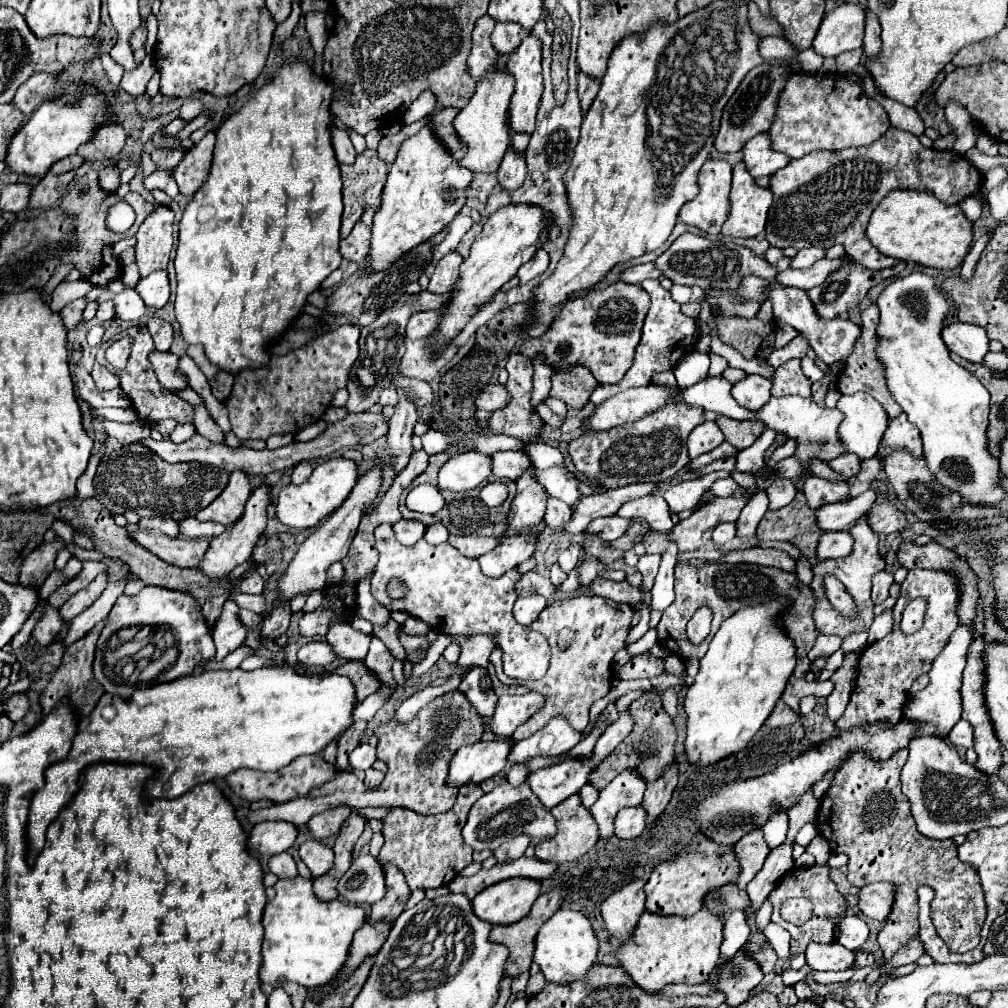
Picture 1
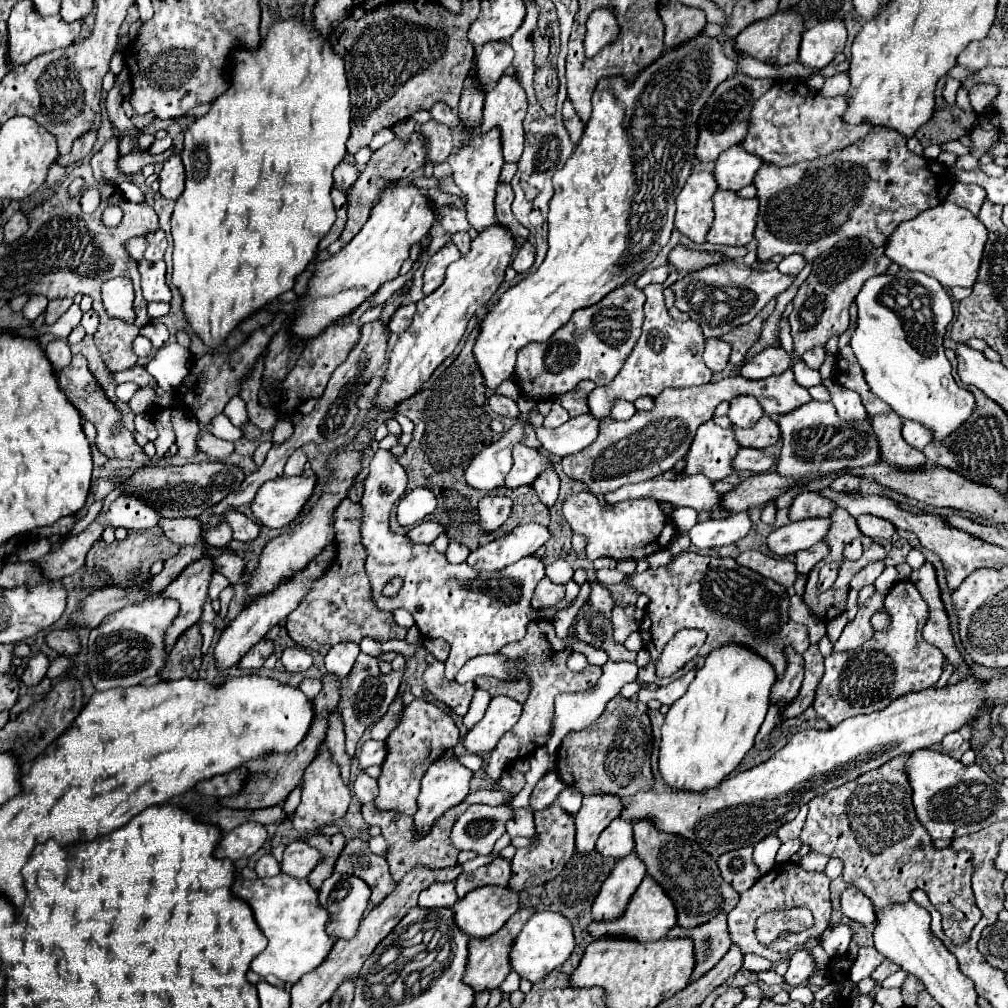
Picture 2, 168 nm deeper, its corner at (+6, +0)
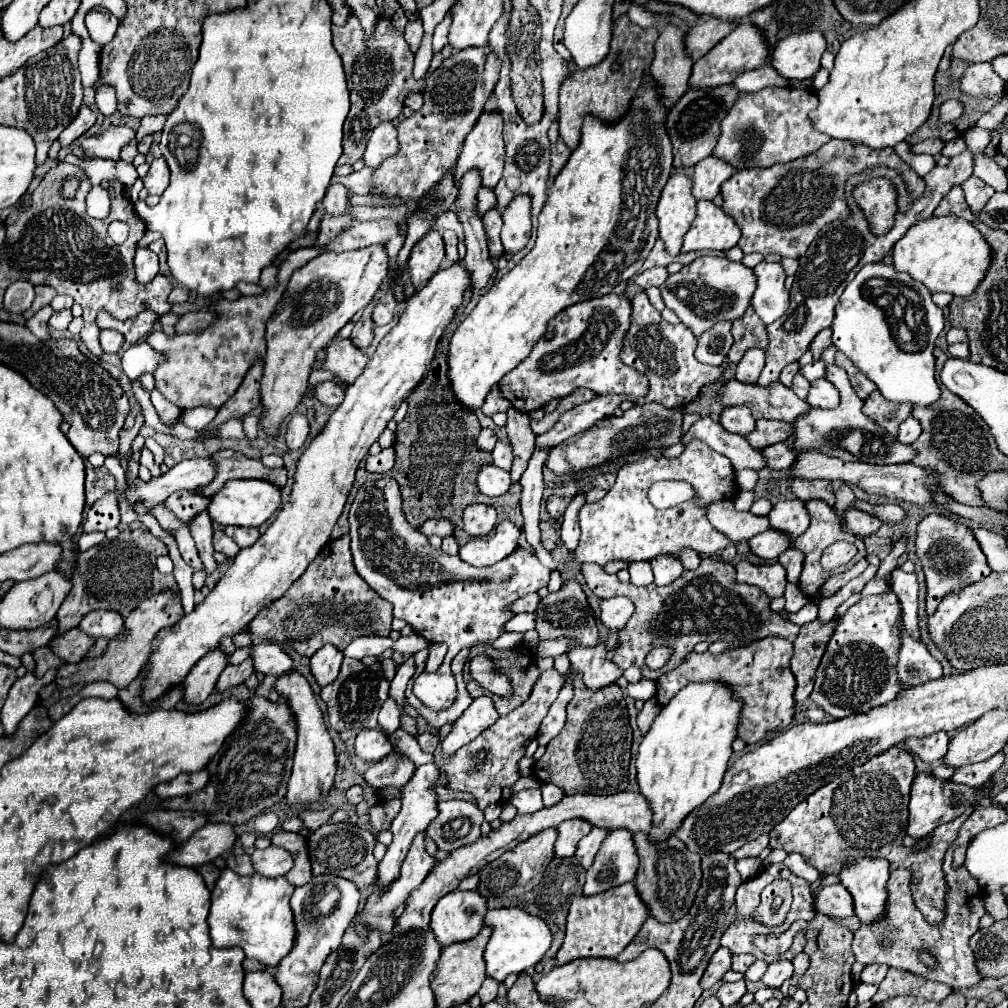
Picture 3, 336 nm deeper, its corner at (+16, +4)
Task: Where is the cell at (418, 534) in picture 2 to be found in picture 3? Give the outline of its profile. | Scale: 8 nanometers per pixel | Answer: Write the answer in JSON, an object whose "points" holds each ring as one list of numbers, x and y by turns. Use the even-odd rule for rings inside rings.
{"points":[[436,518,436,520,426,520,422,526,420,526,420,532,424,536,432,536,432,534,438,534,442,538,446,536,452,536,454,534,454,524,448,522,446,518]]}

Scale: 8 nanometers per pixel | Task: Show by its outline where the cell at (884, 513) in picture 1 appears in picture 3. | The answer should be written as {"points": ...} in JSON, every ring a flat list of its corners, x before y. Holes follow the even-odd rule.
{"points":[[850,508,846,512,844,522,846,522,846,526,848,526,848,530,852,534,866,534,866,536,874,534,880,528,880,524,882,524,880,520,876,520,876,516,866,514,862,510,856,510,856,508]]}

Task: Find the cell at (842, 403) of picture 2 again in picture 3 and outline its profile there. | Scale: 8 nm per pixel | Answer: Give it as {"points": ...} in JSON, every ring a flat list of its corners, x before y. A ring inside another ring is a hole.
{"points":[[814,380,806,400,812,408,836,408,836,404,840,402,840,396,838,396,838,390,832,382]]}

